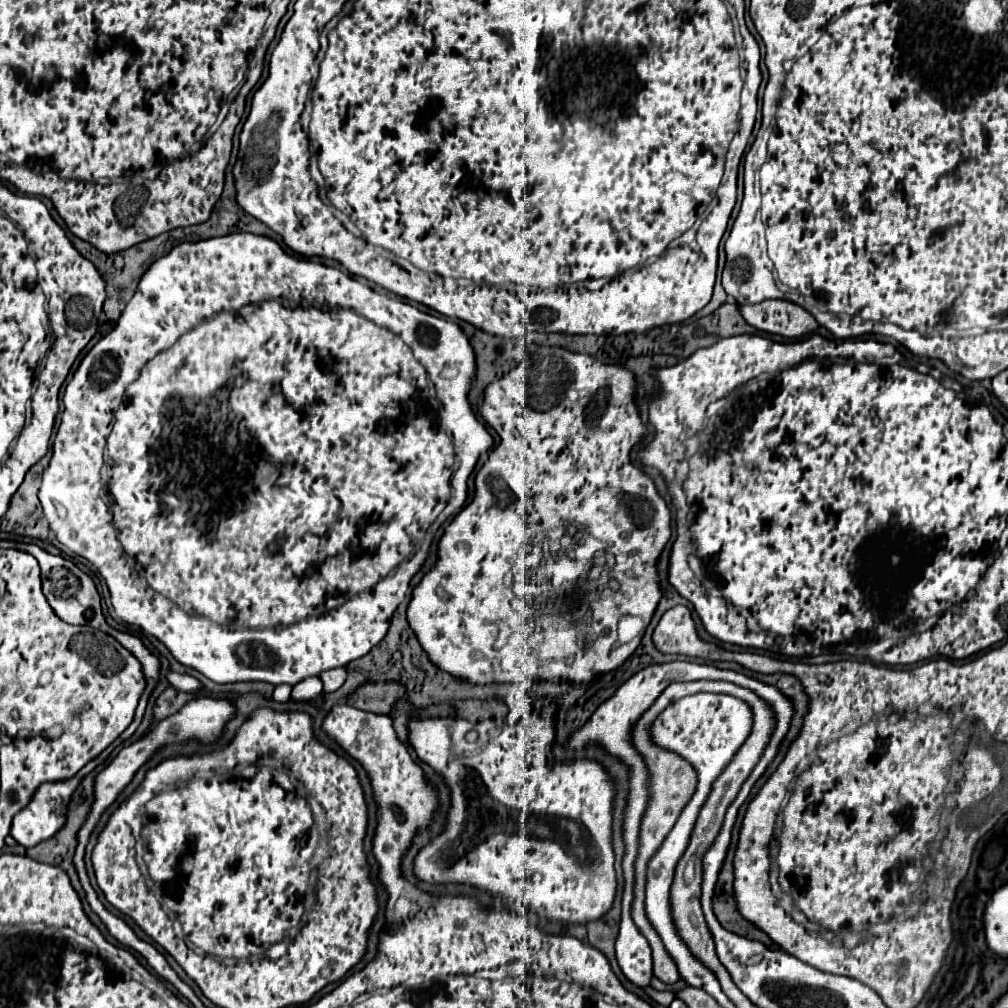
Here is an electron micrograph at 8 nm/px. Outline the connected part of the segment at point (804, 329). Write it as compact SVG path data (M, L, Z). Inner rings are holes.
M762 301L756 305L740 305L740 311L752 327L788 339L811 334L819 326L808 311L790 301Z

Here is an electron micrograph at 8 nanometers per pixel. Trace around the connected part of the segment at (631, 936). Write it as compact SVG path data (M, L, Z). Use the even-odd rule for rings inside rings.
M626 881L624 899L622 899L622 921L620 933L616 937L616 959L622 973L638 987L650 985L653 976L653 961L650 957L650 945L640 935L638 927L634 925L630 911L634 899L634 881Z

